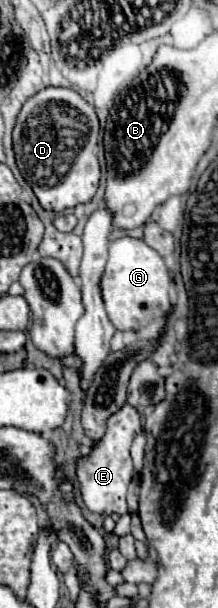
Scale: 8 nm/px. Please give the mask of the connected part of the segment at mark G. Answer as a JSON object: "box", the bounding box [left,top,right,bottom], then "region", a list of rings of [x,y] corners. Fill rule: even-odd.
{"box":[101,238,169,330],"region":[[[119,238],[109,246],[109,260],[101,276],[101,292],[109,320],[117,330],[141,328],[163,316],[169,308],[169,272],[163,258],[137,238]]]}

